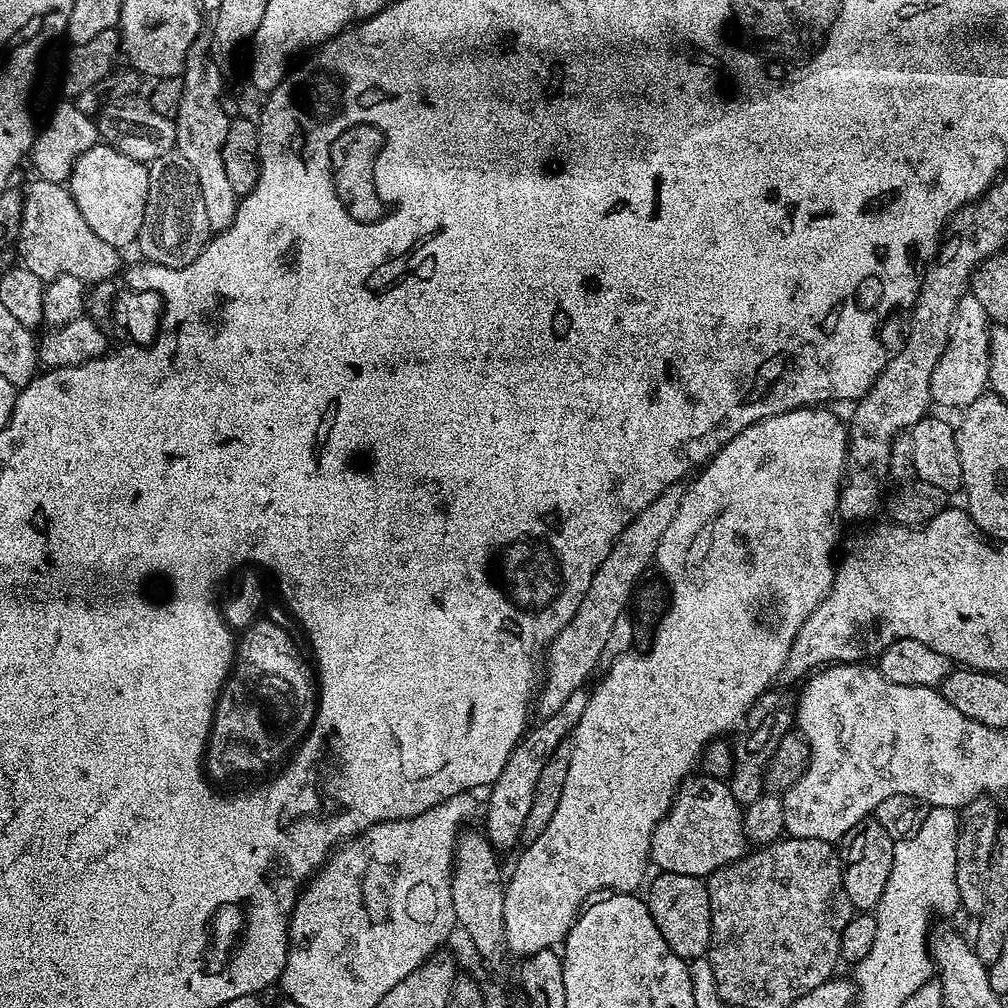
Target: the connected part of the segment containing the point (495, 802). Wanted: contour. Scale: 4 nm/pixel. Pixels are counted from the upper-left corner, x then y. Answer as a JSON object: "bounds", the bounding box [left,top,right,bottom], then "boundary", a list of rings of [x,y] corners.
{"bounds":[484,688,589,850],"boundary":[[[584,688],[574,690],[566,702],[562,702],[559,710],[554,710],[554,714],[543,717],[539,722],[540,728],[529,727],[520,740],[519,746],[510,754],[506,766],[502,766],[502,774],[490,785],[488,796],[488,814],[484,818],[486,835],[497,850],[512,848],[516,843],[521,843],[524,823],[530,815],[530,806],[534,806],[534,794],[538,786],[538,778],[542,775],[542,770],[546,770],[546,762],[550,762],[550,754],[558,750],[558,746],[563,740],[569,739],[572,731],[578,726],[582,718],[582,710],[586,710],[589,693]]]}

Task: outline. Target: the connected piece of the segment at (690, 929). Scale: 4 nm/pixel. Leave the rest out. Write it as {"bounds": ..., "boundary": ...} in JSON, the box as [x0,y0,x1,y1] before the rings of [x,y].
{"bounds":[646,872,712,962],"boundary":[[[660,872],[651,877],[647,885],[646,903],[662,938],[686,962],[697,960],[708,955],[710,946],[710,930],[712,929],[712,911],[710,910],[710,894],[707,883],[699,876],[690,874],[670,874]]]}

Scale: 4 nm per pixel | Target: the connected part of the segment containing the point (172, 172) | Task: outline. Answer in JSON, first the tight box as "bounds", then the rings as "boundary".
{"bounds":[135,151,213,268],"boundary":[[[170,151],[162,154],[162,158],[152,161],[148,165],[148,177],[150,178],[150,194],[146,198],[146,214],[142,214],[142,230],[138,230],[138,238],[135,247],[145,261],[150,264],[161,264],[167,268],[185,268],[202,254],[210,237],[213,235],[210,222],[206,219],[206,205],[202,198],[202,186],[198,186],[198,174],[194,174],[194,166],[182,158],[178,151]]]}

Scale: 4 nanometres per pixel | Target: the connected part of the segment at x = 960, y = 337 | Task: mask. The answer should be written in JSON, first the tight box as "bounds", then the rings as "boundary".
{"bounds":[931,292,990,410],"boundary":[[[970,292],[961,296],[958,302],[958,310],[951,319],[948,331],[948,344],[942,354],[942,358],[935,364],[931,372],[931,398],[933,403],[946,408],[957,408],[963,410],[972,405],[978,397],[985,395],[990,378],[990,321],[978,298],[974,298]]]}

